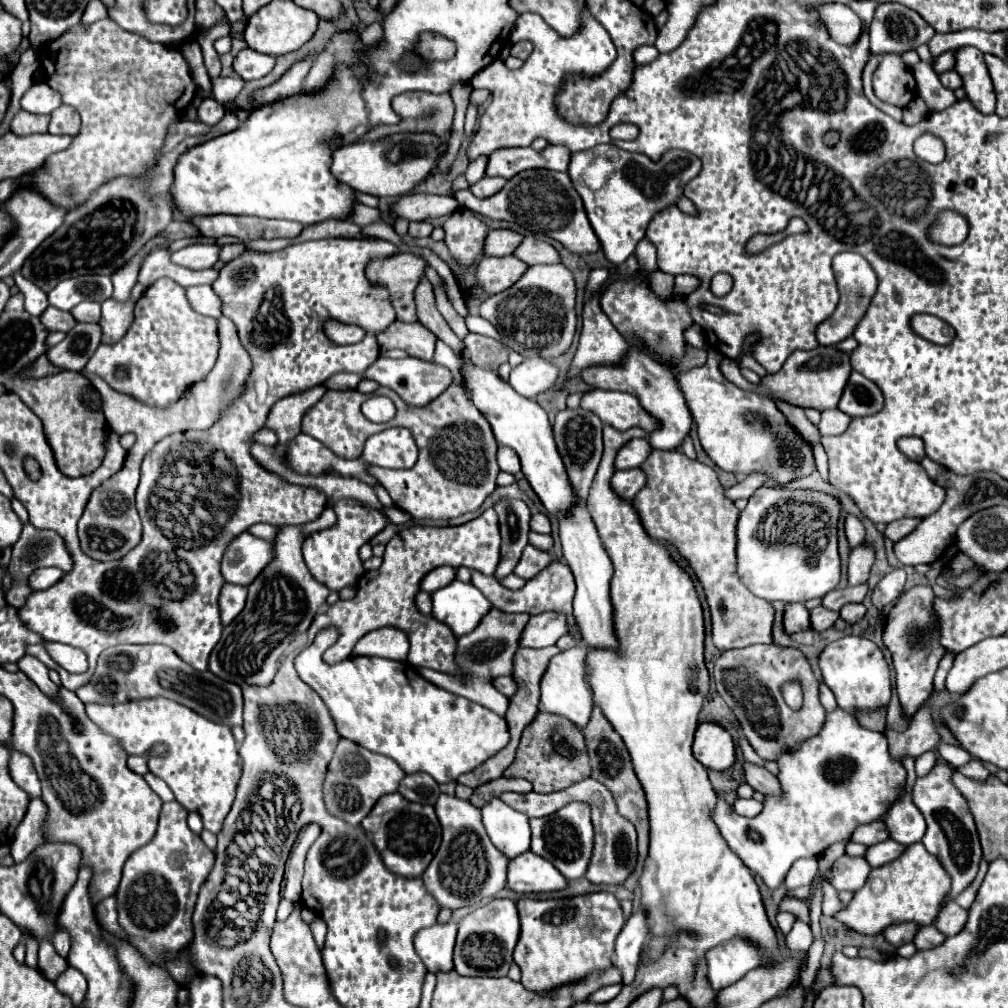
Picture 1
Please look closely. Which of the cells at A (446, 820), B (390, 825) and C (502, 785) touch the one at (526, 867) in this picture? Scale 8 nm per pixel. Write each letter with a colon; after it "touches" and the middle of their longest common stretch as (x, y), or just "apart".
A: touches (506, 873)
B: apart
C: apart

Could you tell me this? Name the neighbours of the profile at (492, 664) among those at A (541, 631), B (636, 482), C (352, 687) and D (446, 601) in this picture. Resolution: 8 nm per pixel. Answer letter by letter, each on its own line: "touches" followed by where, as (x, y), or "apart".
A: touches (520, 631)
B: apart
C: touches (458, 695)
D: touches (476, 625)

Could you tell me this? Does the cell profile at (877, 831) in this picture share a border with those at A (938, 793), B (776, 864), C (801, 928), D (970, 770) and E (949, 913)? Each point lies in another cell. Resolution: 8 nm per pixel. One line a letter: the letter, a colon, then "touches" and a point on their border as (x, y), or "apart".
A: apart
B: touches (863, 824)
C: apart
D: apart
E: apart

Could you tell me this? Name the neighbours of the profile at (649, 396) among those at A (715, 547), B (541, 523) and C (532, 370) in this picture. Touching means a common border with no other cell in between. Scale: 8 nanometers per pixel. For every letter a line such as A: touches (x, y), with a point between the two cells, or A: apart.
A: touches (666, 449)
B: apart
C: apart

